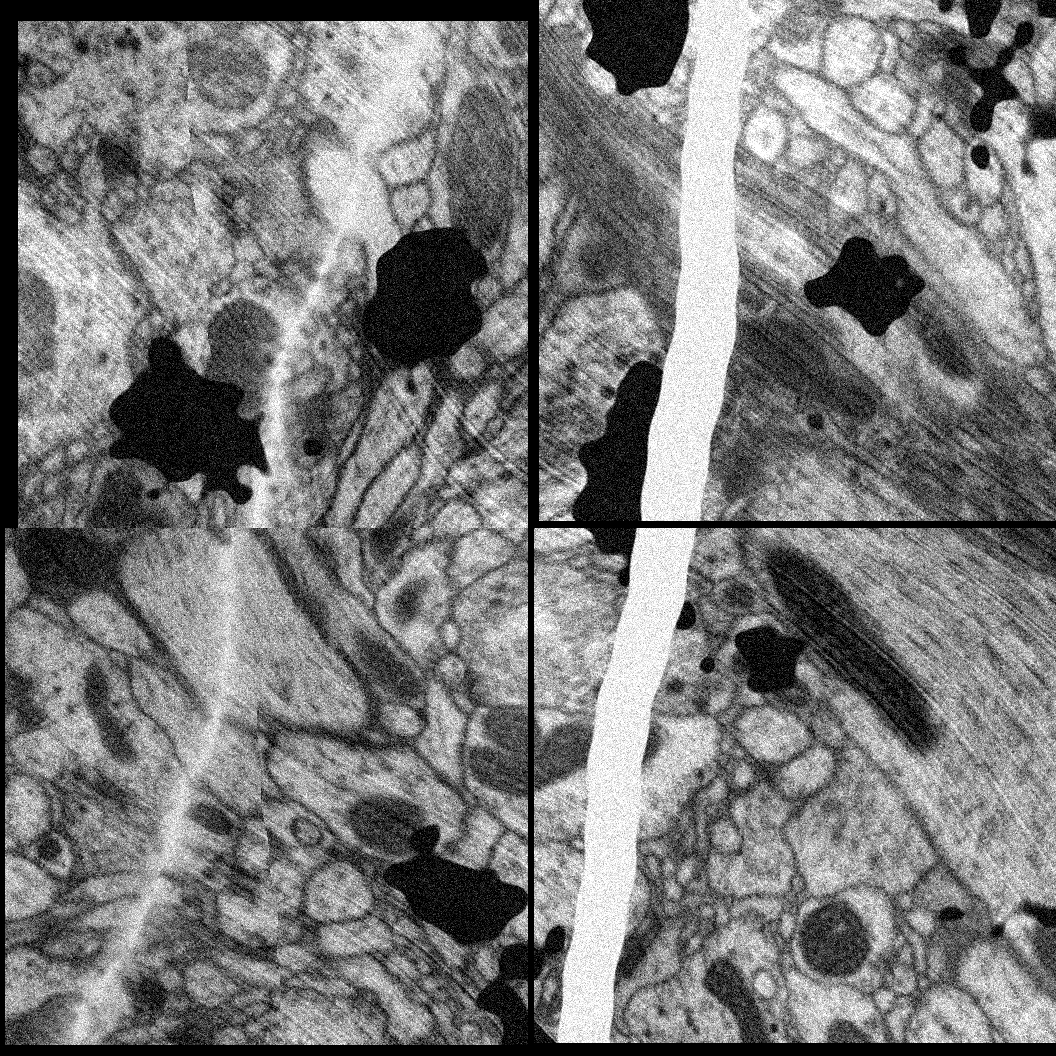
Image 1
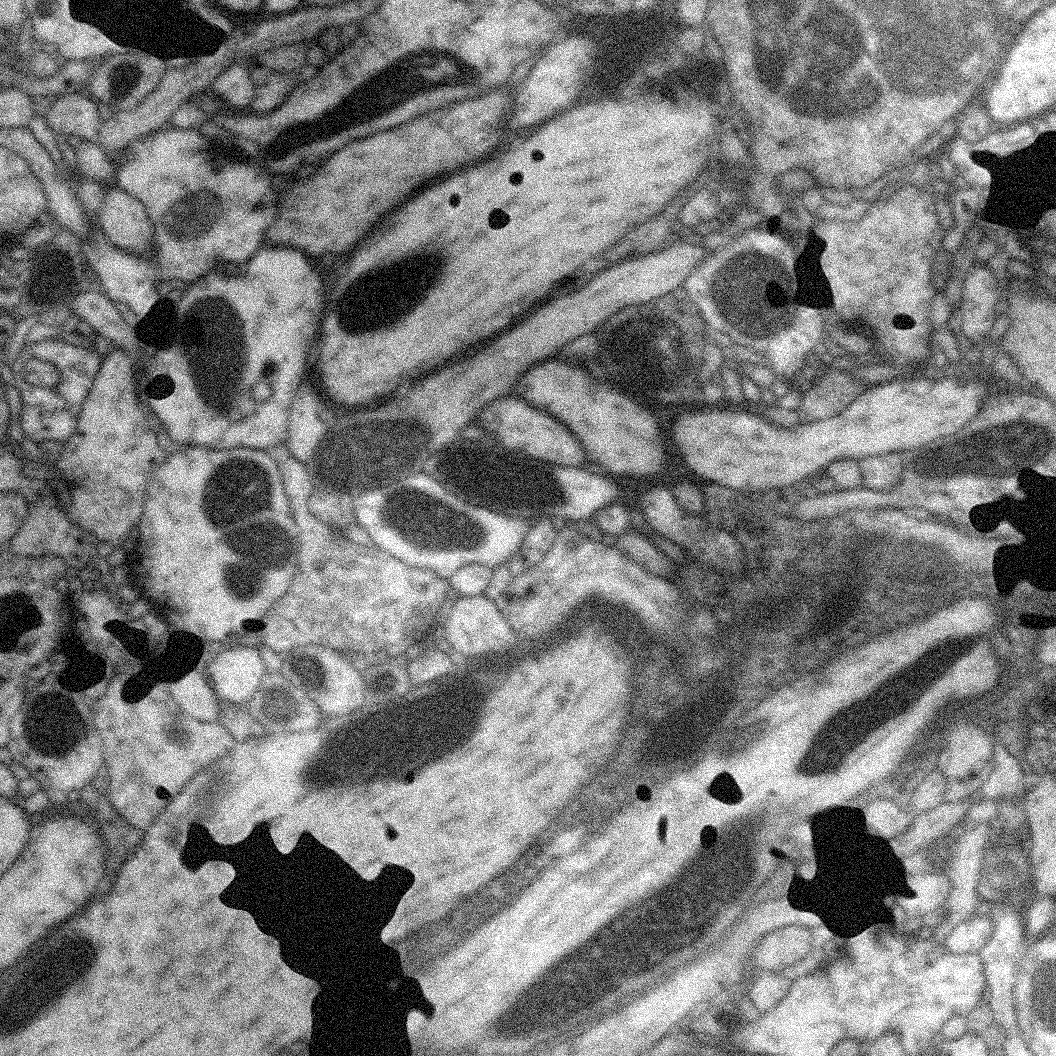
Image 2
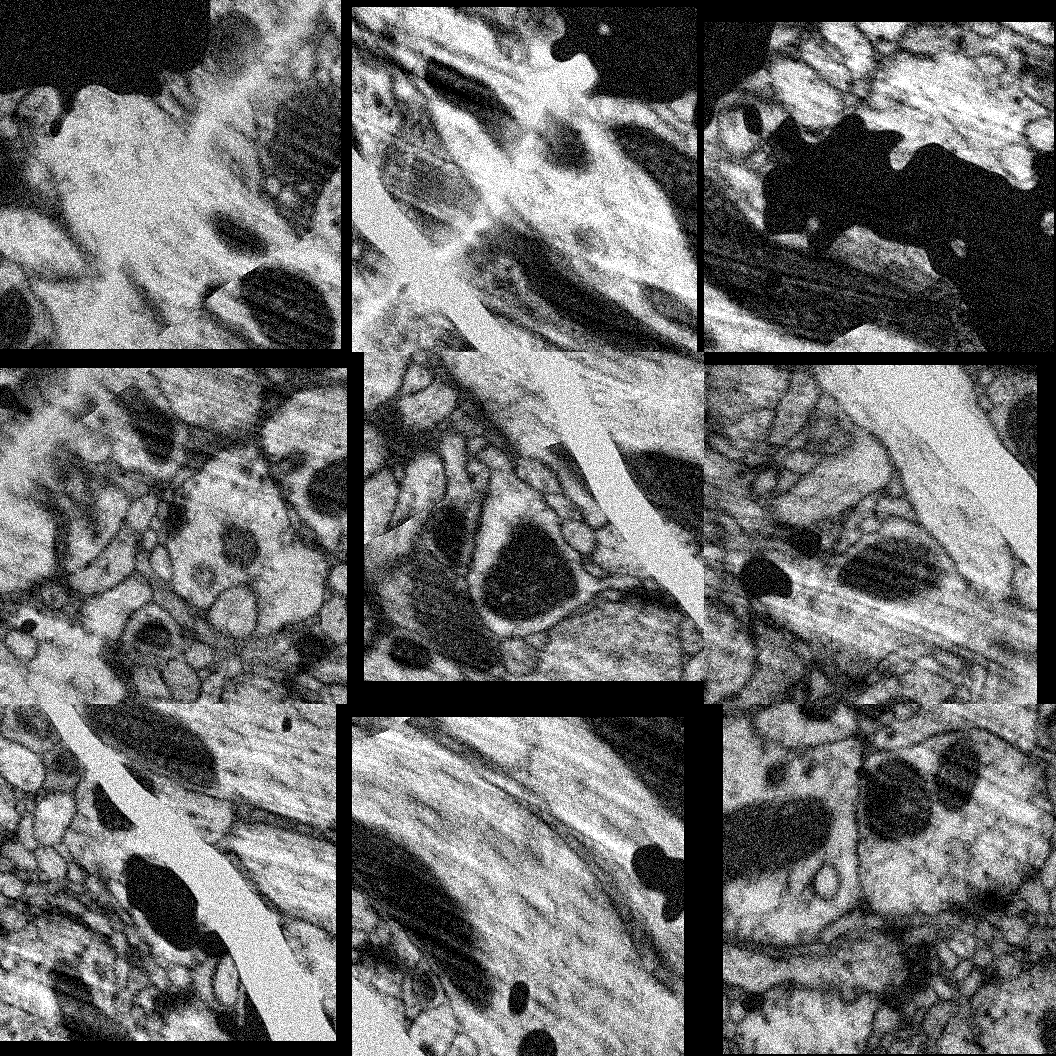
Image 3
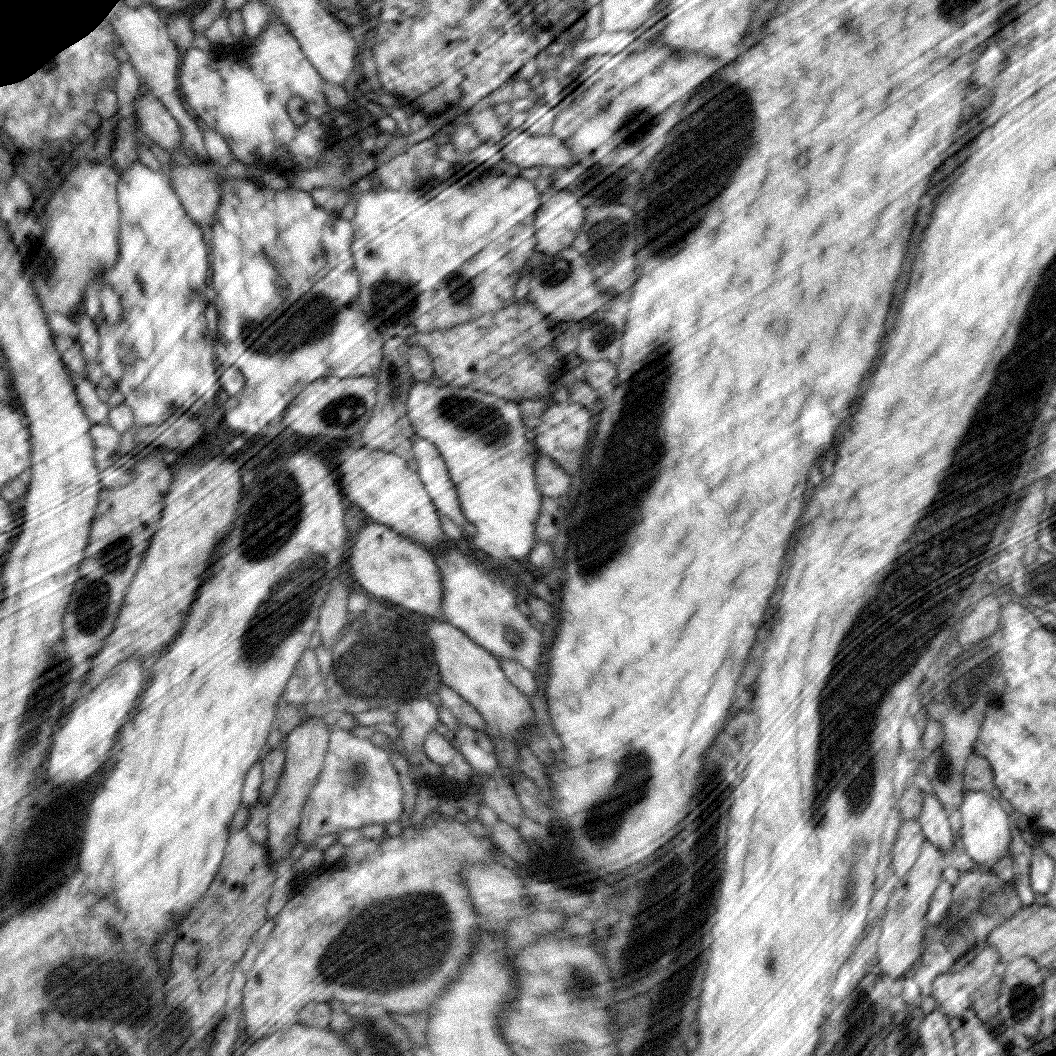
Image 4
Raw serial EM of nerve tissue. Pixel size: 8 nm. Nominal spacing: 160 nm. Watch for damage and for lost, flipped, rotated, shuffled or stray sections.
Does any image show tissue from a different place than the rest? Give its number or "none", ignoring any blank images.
none

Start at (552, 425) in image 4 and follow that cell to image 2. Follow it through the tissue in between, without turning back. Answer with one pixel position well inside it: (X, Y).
(473, 627)

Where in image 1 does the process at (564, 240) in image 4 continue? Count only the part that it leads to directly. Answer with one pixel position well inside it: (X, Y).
(770, 734)

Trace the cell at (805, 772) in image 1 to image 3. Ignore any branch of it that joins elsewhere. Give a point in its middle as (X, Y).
(53, 814)

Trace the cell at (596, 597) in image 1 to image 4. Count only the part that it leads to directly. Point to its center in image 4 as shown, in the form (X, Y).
(498, 351)

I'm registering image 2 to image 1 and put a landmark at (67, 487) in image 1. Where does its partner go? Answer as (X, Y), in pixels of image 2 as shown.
(691, 79)

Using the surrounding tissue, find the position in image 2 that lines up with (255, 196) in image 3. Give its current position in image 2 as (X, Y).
(577, 274)

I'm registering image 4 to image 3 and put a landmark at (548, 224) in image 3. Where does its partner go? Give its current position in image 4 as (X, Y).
(749, 822)

